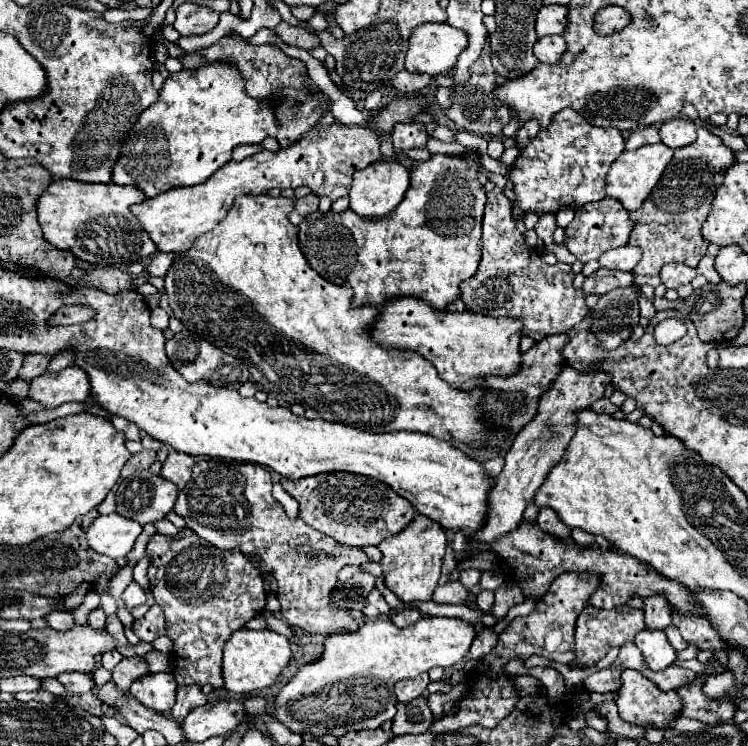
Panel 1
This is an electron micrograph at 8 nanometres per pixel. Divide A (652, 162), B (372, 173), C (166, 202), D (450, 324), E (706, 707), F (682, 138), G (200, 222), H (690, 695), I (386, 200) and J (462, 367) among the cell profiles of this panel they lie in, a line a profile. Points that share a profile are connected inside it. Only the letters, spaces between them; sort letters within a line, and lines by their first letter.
A
B I
C G
D J
E H
F

